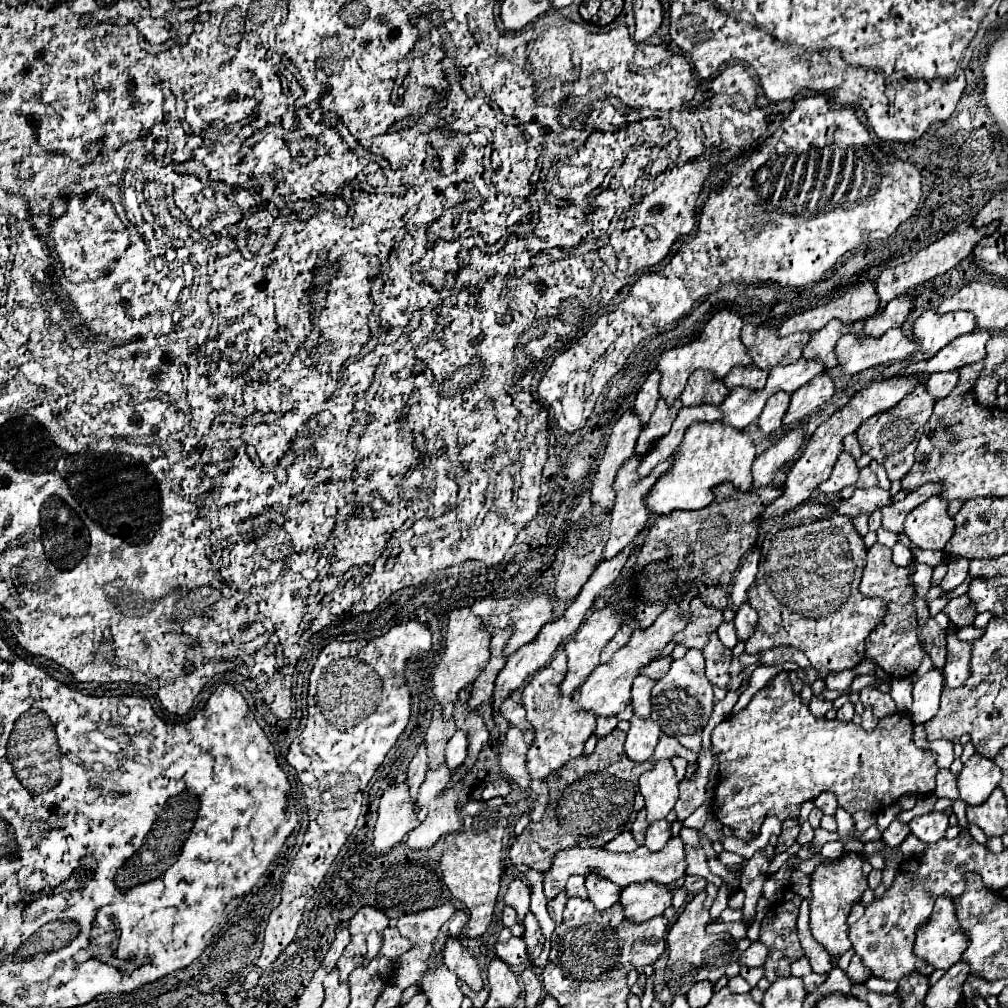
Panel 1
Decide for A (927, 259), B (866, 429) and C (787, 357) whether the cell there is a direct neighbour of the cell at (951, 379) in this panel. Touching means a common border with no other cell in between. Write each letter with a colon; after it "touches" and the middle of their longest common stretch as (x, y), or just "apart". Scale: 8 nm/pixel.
A: apart
B: touches (929, 392)
C: apart

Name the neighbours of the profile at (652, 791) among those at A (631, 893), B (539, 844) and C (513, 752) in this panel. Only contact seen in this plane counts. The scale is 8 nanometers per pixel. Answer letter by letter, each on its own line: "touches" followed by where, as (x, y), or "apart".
A: apart
B: touches (638, 784)
C: apart

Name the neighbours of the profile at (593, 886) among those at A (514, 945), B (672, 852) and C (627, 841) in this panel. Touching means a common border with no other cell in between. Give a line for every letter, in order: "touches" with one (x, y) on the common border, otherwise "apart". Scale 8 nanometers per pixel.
A: apart
B: touches (606, 878)
C: apart

